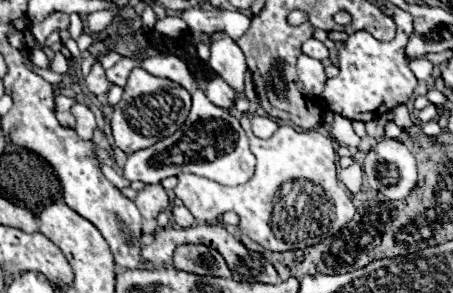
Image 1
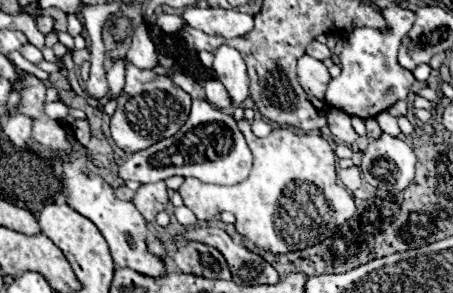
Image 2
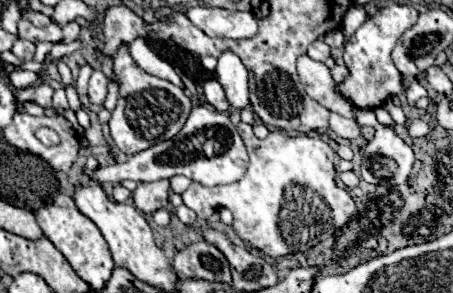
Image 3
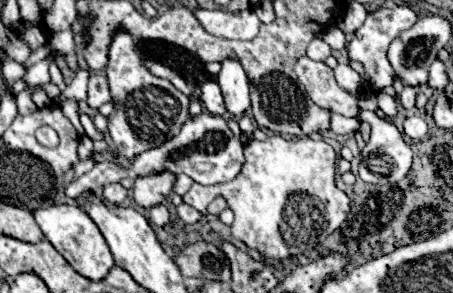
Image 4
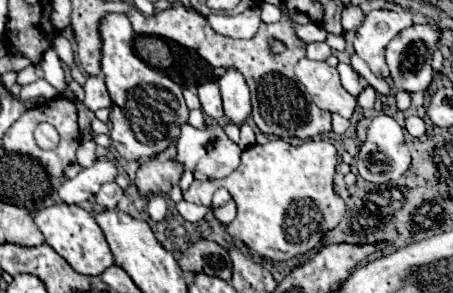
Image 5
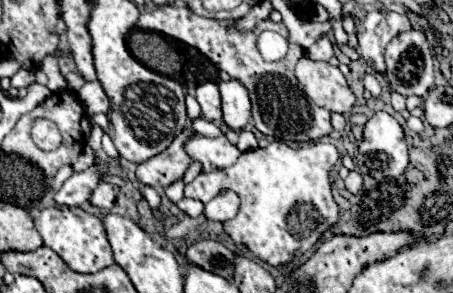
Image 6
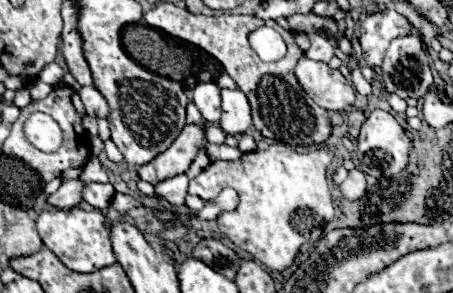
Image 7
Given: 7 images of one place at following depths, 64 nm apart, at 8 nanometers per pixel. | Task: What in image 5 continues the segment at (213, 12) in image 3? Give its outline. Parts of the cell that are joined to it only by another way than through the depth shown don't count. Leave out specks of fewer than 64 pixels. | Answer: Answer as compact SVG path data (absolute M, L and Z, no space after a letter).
M250 8L238 16L214 16L212 26L230 38L252 38L260 26L260 14Z

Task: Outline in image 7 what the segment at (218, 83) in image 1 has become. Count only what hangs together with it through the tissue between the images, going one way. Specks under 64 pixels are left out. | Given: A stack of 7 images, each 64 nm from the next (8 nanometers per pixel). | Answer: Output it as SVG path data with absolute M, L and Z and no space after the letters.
M202 82L194 88L192 102L206 122L218 124L220 120L220 88L214 82Z

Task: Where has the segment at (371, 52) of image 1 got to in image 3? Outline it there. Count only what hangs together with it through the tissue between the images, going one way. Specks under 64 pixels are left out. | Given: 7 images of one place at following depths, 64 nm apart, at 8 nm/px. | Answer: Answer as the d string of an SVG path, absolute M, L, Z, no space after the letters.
M390 4L380 8L374 16L370 16L356 34L344 46L344 62L350 70L350 78L344 84L338 84L338 92L346 96L358 108L378 108L390 96L402 94L400 72L392 64L390 52L396 40L418 20L418 10L410 4Z

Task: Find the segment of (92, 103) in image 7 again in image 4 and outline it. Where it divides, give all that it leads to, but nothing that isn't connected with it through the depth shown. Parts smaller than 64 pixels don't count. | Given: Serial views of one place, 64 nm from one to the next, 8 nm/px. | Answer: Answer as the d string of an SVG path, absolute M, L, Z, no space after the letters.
M92 72L90 74L90 82L88 82L88 106L90 108L100 108L102 104L110 102L110 90L108 90L108 80L106 76L98 74L98 72Z

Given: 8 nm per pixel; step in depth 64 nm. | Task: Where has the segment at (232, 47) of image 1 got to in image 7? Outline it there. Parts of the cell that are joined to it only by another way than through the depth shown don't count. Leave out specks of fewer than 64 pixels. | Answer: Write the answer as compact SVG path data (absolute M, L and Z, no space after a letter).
M222 90L222 116L220 116L220 128L224 134L240 136L248 132L252 126L250 116L250 104L244 92L236 90Z

